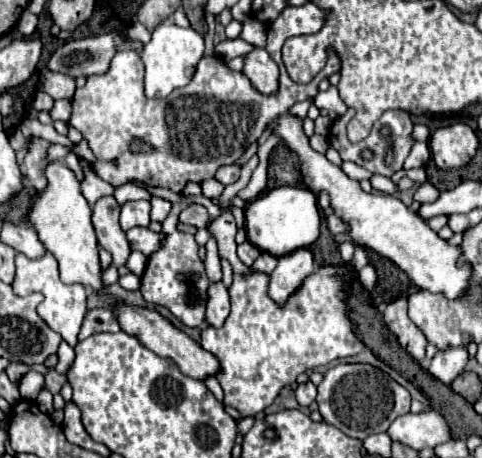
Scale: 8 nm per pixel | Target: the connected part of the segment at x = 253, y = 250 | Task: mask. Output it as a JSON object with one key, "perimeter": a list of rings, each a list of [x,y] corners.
{"perimeter":[[[245,241],[245,243],[241,243],[241,245],[237,247],[237,255],[239,255],[239,259],[241,259],[245,265],[253,265],[255,259],[261,255],[261,251],[259,251],[253,243]]]}

